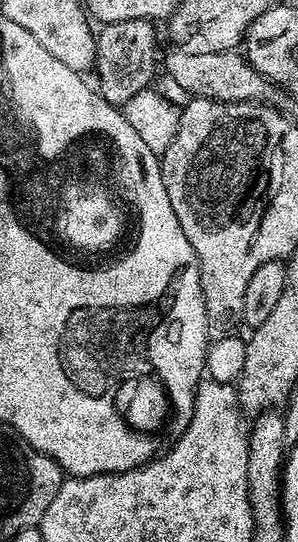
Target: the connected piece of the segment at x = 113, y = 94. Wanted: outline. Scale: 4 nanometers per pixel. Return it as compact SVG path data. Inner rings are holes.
M130 18L129 21L118 21L108 24L103 24L96 36L96 65L94 75L97 75L96 80L98 90L105 101L112 106L122 107L136 93L149 88L158 69L158 55L156 59L156 31L155 24L149 19Z

